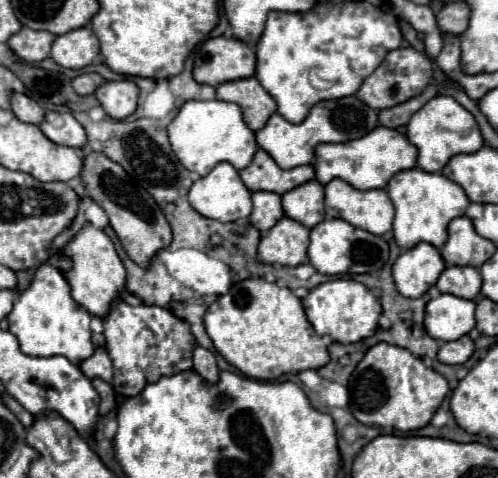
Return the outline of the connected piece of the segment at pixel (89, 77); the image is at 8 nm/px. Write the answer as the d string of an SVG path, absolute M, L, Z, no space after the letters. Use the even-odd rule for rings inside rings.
M87 72L87 74L81 74L81 76L77 76L77 78L73 80L73 90L75 90L77 94L93 94L95 88L99 88L103 82L105 82L105 80L103 80L99 74Z

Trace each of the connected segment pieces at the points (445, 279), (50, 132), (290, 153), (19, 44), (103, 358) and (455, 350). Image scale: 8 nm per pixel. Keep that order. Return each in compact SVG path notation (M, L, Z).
M447 266L437 284L439 292L447 292L447 294L455 294L459 298L471 298L475 300L479 296L479 286L481 286L481 278L479 278L479 270L473 266Z
M47 112L45 120L39 128L55 144L71 146L71 148L83 148L87 144L87 134L85 134L83 126L69 112L67 114Z
M355 96L339 98L339 100L323 100L315 104L307 118L299 124L287 122L277 112L271 114L263 130L255 132L259 148L267 150L271 158L283 166L283 168L295 168L301 164L313 162L313 148L321 142L347 142L351 138L359 138L367 132L371 132L377 126L377 110L371 110L367 104L359 102Z
M21 28L17 34L13 34L7 40L7 46L11 48L15 56L19 56L25 62L41 62L49 56L53 40L55 40L53 34L31 30L31 28Z
M97 348L91 358L87 358L85 362L81 362L79 368L83 370L83 374L85 374L89 380L101 378L101 380L105 380L105 382L111 382L111 378L113 378L111 358L107 358L107 350L105 350L105 348Z
M463 336L453 342L443 342L437 352L437 360L443 364L463 364L473 354L473 340Z

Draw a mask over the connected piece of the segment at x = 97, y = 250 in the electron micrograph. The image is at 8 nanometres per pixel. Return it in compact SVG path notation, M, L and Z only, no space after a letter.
M87 224L79 234L75 234L67 242L67 246L63 248L63 254L71 256L71 260L73 260L73 270L65 272L67 280L71 282L71 296L83 308L87 308L93 316L105 318L111 310L111 304L115 300L119 300L121 294L127 290L125 288L127 286L127 272L125 272L121 258L117 256L115 244L111 242L111 238L103 230L97 230L91 224Z

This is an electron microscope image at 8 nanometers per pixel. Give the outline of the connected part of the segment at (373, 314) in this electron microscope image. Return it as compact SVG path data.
M335 278L315 286L303 298L303 306L305 306L307 320L311 322L317 334L331 336L331 340L341 344L353 344L363 338L369 338L379 328L377 326L377 320L381 316L379 298L361 282L355 282L349 278Z

